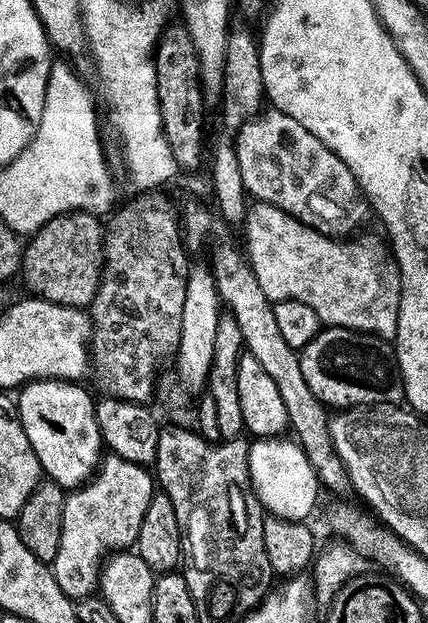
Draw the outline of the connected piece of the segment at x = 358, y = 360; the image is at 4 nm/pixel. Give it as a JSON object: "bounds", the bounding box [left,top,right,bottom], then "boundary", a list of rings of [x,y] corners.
{"bounds":[298,326,405,408],"boundary":[[[325,326],[314,341],[299,348],[298,354],[302,377],[306,377],[310,393],[329,408],[369,407],[375,403],[400,405],[405,402],[404,379],[400,375],[393,344],[376,335]]]}

